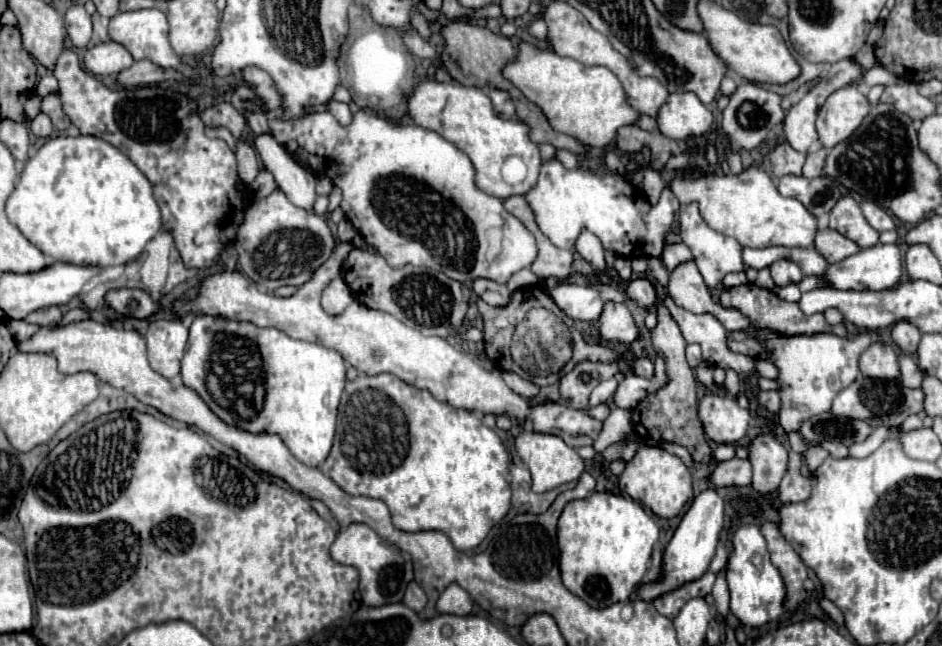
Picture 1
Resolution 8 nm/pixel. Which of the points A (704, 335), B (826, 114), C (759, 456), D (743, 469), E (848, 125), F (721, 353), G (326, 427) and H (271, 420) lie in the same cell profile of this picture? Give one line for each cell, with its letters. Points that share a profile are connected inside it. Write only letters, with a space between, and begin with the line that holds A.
A F
B E
C
D
G H

